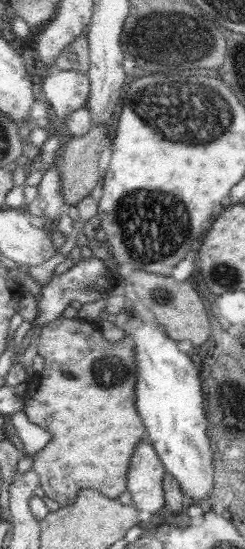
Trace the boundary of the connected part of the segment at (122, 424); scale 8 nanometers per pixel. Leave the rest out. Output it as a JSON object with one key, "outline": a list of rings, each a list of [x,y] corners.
{"outline":[[[59,315],[55,321],[41,328],[37,351],[45,364],[42,371],[35,371],[31,382],[27,383],[23,395],[24,412],[32,423],[51,433],[47,447],[35,453],[32,469],[38,473],[45,496],[57,501],[60,507],[73,505],[81,489],[97,490],[109,499],[118,499],[127,491],[131,455],[137,443],[146,439],[145,427],[139,419],[135,403],[135,383],[139,375],[133,345],[128,335],[119,342],[110,343],[101,329],[78,317],[69,319]]]}

